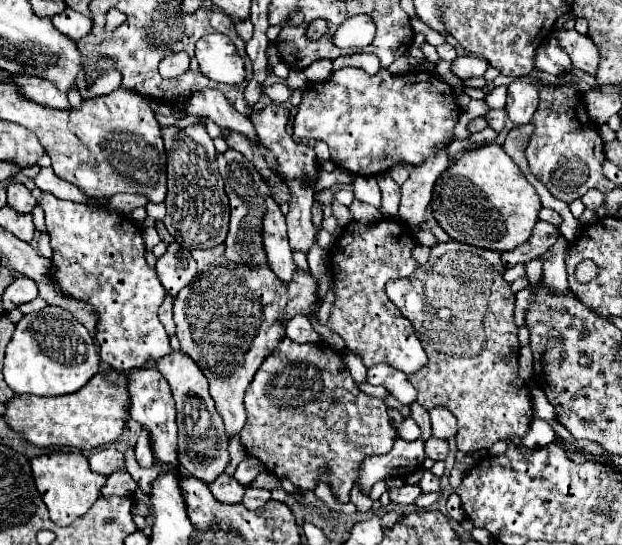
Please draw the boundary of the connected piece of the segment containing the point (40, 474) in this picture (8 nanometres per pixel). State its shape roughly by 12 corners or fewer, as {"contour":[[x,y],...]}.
{"contour":[[82,453],[30,459],[50,519],[66,527],[98,499],[104,475]]}

